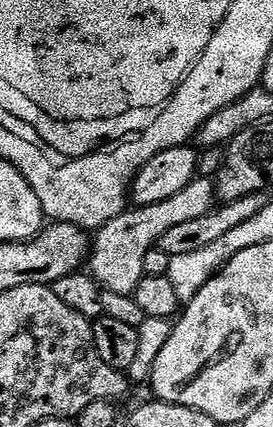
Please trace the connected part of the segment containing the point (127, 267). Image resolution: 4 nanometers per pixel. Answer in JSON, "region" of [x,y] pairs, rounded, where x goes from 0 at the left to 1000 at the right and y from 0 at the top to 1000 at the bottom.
{"region":[[[725,417],[703,422],[678,443],[656,445],[656,454],[630,464],[612,464],[601,473],[568,473],[568,482],[476,485],[436,499],[407,520],[352,536],[319,602],[322,635],[381,681],[484,693],[516,653],[535,646],[524,604],[538,604],[575,560],[612,548],[612,539],[630,539],[637,529],[758,501],[795,475],[791,429],[766,417]]]}

